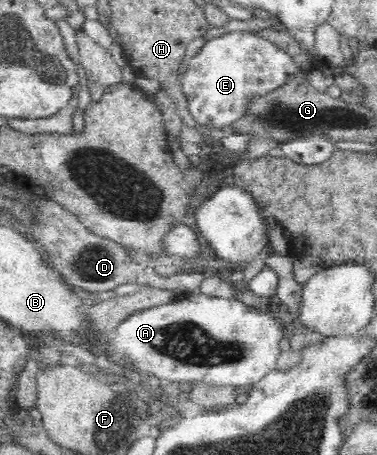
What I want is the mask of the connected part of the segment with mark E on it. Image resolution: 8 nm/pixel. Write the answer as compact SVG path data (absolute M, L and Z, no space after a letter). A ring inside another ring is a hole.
M239 29L205 42L200 52L194 58L190 58L188 68L182 74L181 89L186 100L186 110L194 117L199 128L221 128L229 132L237 120L244 118L254 97L274 92L279 86L284 86L296 73L302 72L302 68L294 62L294 57L263 37L259 31Z

